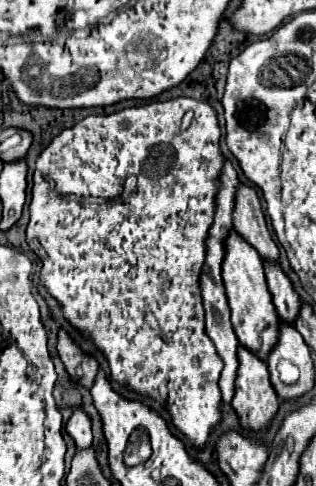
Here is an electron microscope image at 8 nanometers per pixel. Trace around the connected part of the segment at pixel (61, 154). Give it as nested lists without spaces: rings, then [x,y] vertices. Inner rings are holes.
[[[178,97],[122,109],[112,115],[90,115],[72,129],[64,129],[40,153],[34,169],[30,223],[26,229],[30,251],[40,257],[42,267],[52,267],[46,275],[40,269],[40,283],[58,301],[62,317],[106,357],[110,377],[116,383],[142,397],[164,399],[172,425],[188,437],[196,451],[204,449],[210,433],[222,421],[222,397],[218,389],[222,359],[204,331],[200,295],[204,241],[208,239],[208,227],[212,227],[212,215],[216,211],[222,167],[218,117],[204,101]],[[130,175],[134,175],[138,183],[124,201],[122,185]],[[58,237],[64,253],[70,249],[76,251],[78,257],[56,257]],[[148,311],[158,313],[158,329],[146,323]]]

